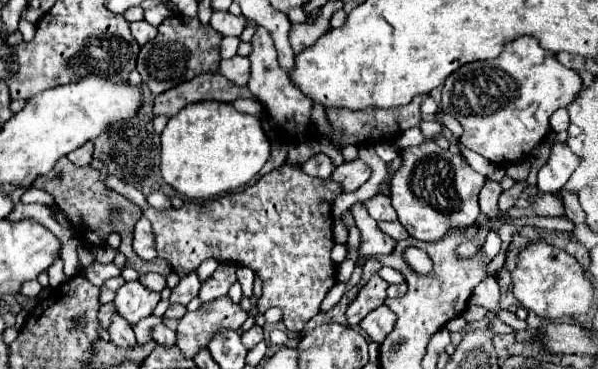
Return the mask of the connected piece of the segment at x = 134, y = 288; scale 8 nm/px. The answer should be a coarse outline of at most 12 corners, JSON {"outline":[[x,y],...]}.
{"outline":[[138,280],[116,290],[116,312],[130,326],[150,316],[160,292]]}

